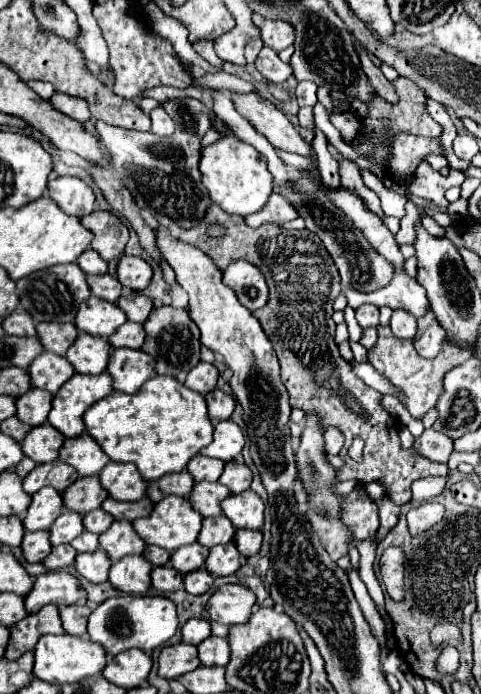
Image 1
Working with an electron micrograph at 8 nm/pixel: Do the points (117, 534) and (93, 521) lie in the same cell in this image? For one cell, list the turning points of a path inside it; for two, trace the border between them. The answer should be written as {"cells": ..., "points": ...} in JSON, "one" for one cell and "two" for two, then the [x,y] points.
{"cells":"two","points":[[99,536],[102,535],[104,531],[107,531],[110,528],[110,525],[112,525],[112,523],[115,520]]}

